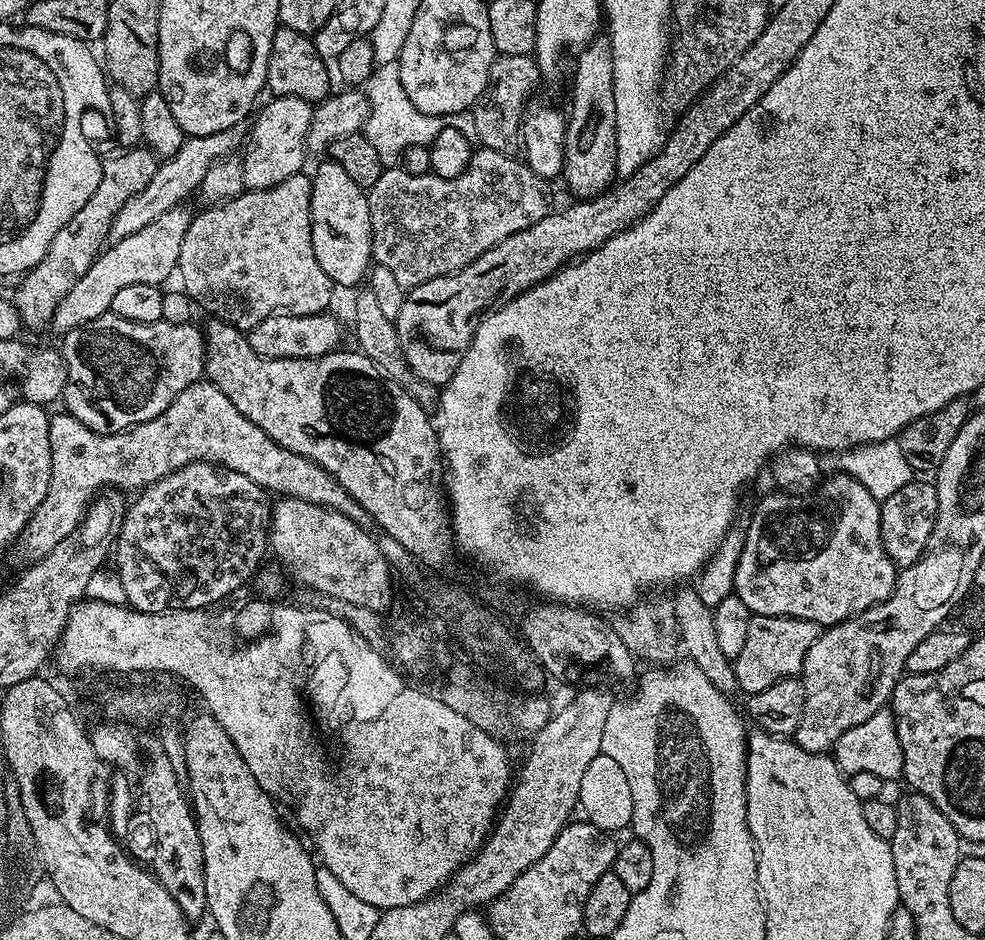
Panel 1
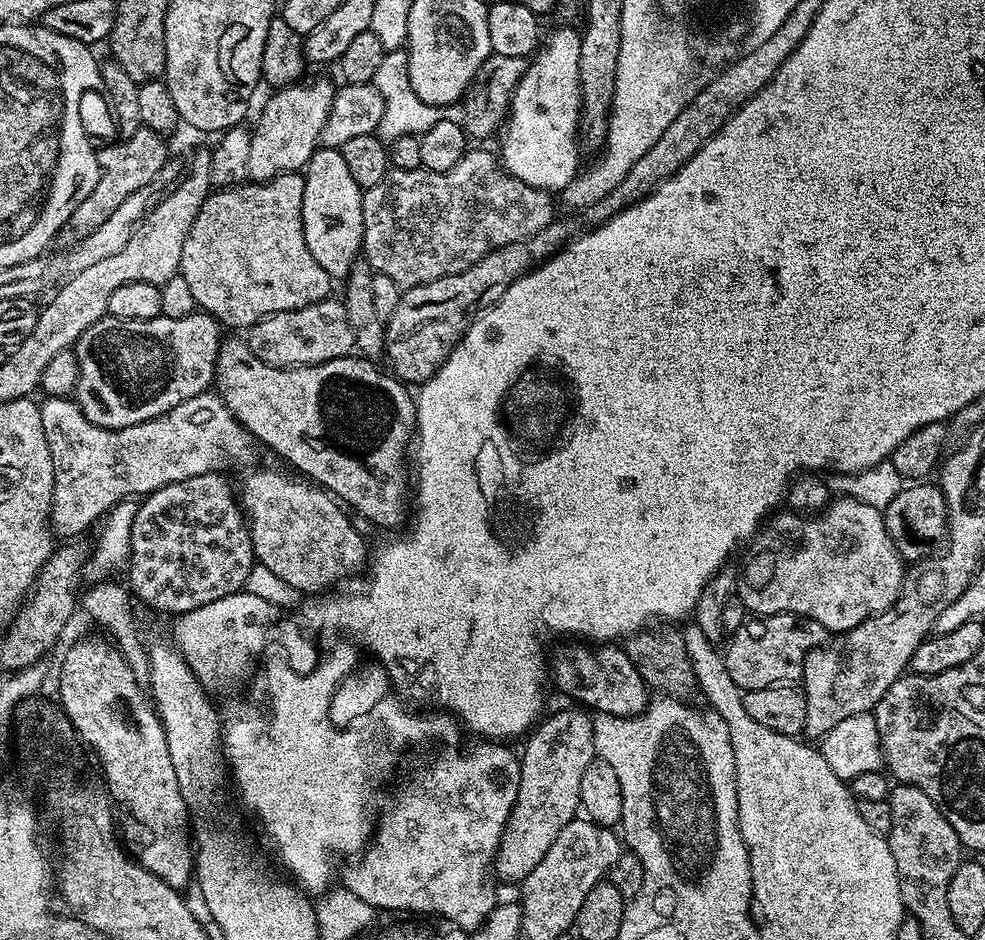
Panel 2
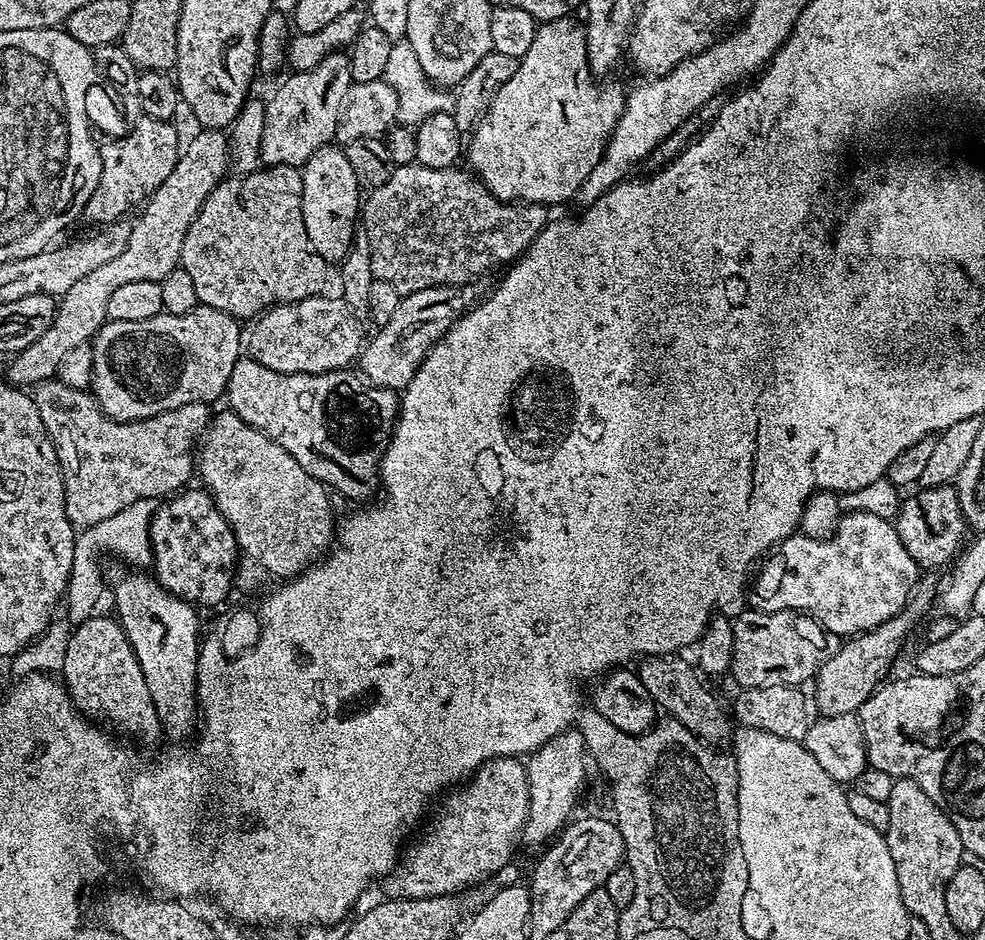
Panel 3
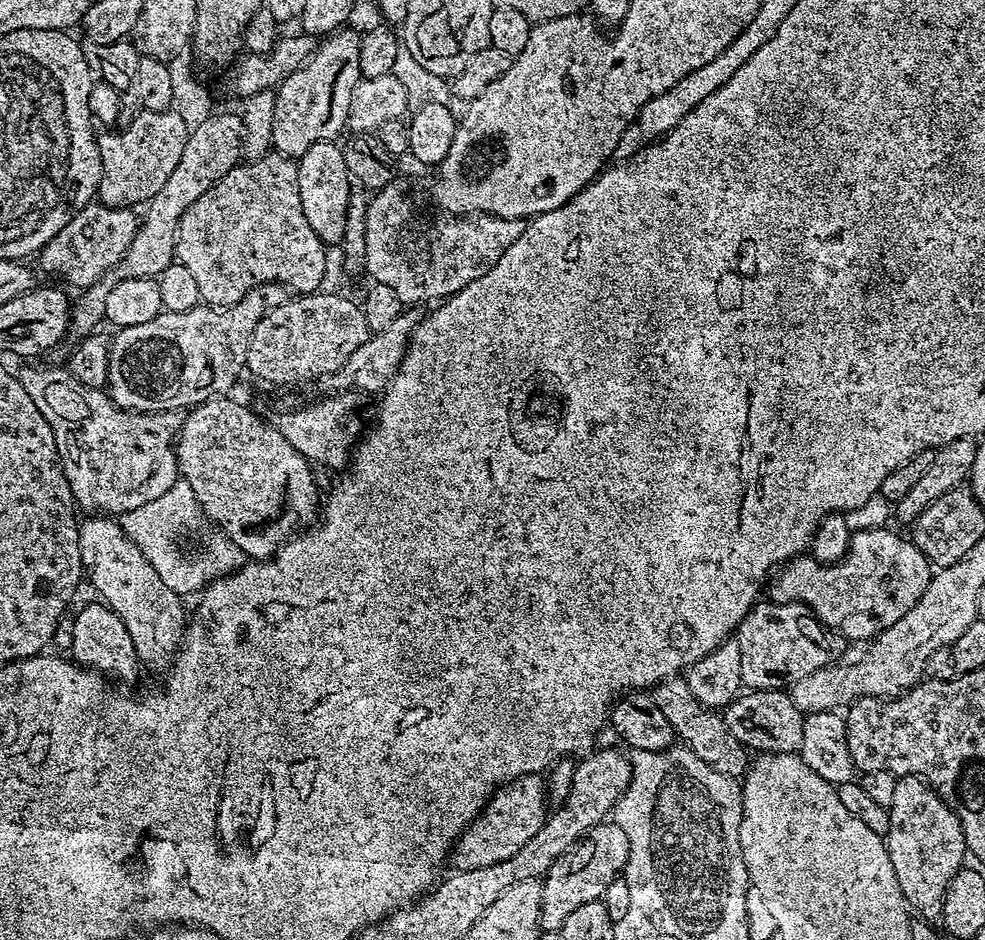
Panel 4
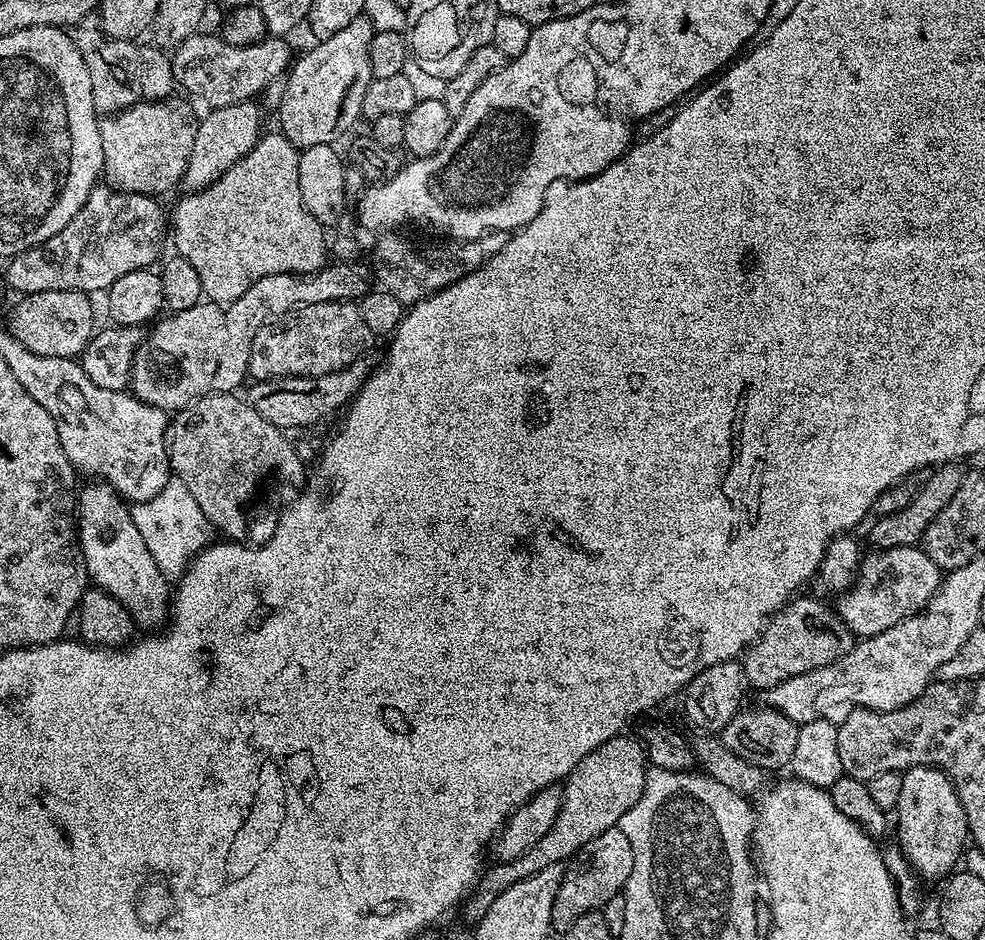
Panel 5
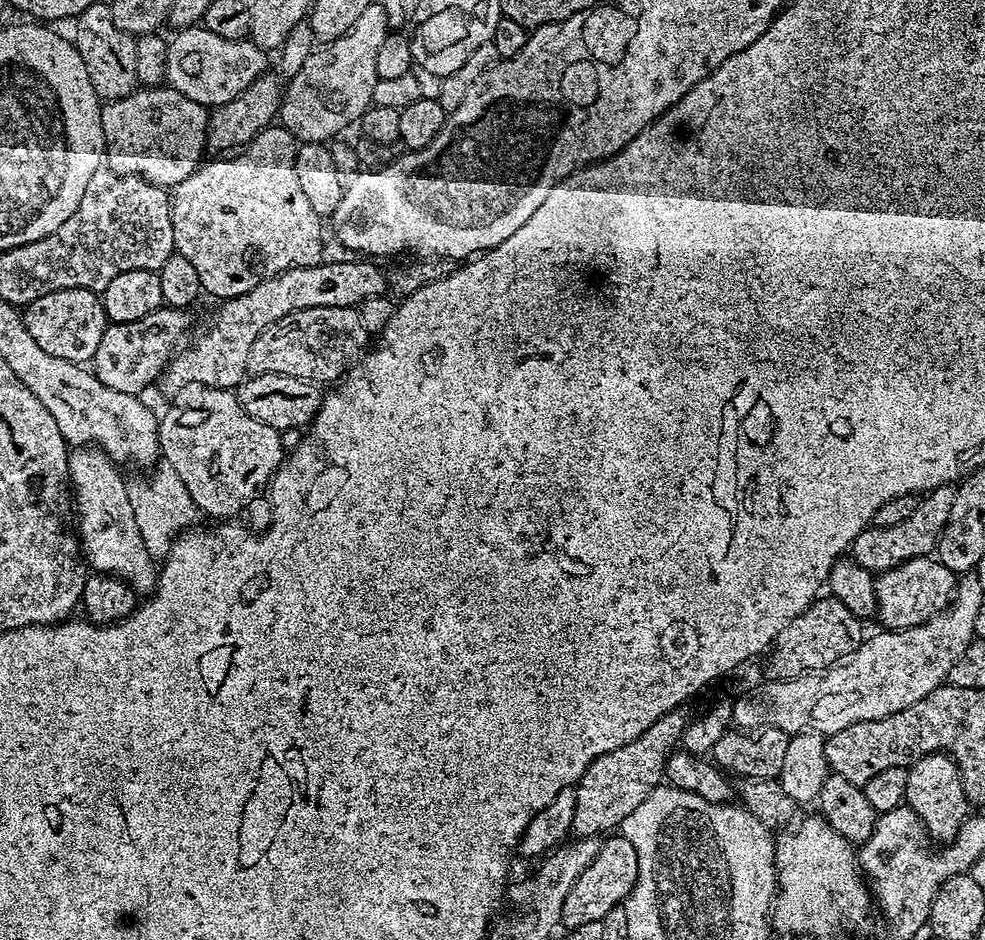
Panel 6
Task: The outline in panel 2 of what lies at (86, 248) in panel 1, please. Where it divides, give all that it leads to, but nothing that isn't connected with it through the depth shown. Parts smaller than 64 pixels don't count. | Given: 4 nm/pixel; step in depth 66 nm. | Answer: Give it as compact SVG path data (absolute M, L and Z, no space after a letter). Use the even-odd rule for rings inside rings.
M141 126L132 137L117 139L117 144L108 144L104 149L101 147L96 154L100 163L98 186L94 186L94 190L86 194L86 202L81 202L78 210L66 218L60 227L59 243L71 246L94 234L94 230L98 230L98 226L102 226L102 222L106 222L106 218L110 218L110 214L114 214L114 210L118 210L118 206L122 206L122 202L134 194L134 190L142 190L142 186L149 184L170 159L164 140L161 133Z

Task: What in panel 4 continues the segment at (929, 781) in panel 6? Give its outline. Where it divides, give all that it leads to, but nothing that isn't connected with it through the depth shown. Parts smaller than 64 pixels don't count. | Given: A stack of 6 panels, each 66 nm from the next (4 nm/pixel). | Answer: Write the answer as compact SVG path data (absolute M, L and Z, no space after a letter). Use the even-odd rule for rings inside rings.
M918 776L899 777L894 786L894 802L888 807L890 826L886 843L890 862L894 862L894 874L898 874L898 886L909 909L916 908L929 922L940 920L942 902L950 878L964 867L963 856L968 850L962 826L946 806L946 802L925 780Z

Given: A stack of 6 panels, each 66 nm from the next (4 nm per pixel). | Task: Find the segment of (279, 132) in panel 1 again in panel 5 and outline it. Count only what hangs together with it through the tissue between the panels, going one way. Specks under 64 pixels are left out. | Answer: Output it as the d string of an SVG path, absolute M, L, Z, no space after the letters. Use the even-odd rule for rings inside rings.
M367 15L354 18L338 34L313 43L313 48L291 65L278 109L278 128L294 147L303 150L310 146L335 145L336 139L346 135L356 119L361 119L362 98L372 81L370 42L374 25L368 19Z

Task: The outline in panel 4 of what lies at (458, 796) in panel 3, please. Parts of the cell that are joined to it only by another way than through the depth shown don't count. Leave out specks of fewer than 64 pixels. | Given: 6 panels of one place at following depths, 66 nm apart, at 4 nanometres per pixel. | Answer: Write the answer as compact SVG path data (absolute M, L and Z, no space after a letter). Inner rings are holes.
M536 774L523 777L522 782L509 782L497 788L488 803L481 808L479 816L469 824L468 829L456 841L450 856L451 863L456 863L455 867L465 872L478 870L482 866L494 866L494 862L502 862L502 858L518 854L518 850L522 850L522 846L526 846L526 842L530 842L530 838L534 838L534 834L538 834L538 830L544 825L546 819L544 794L546 795L545 781Z

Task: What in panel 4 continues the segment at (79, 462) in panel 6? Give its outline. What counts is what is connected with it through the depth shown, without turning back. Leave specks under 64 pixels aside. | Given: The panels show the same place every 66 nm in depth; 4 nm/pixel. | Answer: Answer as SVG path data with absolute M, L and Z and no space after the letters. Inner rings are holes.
M92 514L87 519L80 524L80 557L86 578L92 583L97 597L111 612L118 614L122 626L130 630L137 661L143 667L145 664L148 668L167 669L184 643L185 601L175 588L166 586L166 582L158 578L158 570L154 570L146 554L134 546L119 519L104 514Z

